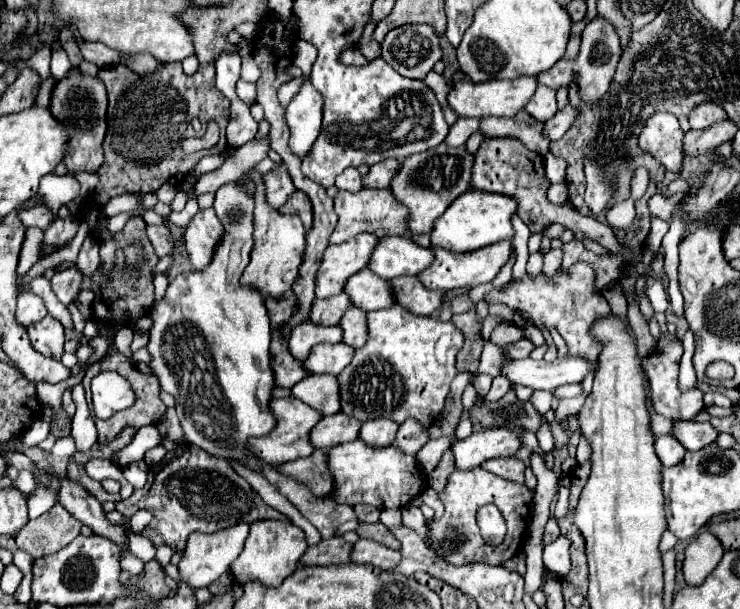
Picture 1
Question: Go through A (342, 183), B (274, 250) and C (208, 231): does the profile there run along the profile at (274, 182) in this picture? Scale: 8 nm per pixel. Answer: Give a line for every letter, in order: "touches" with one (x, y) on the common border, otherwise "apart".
A: apart
B: touches (265, 195)
C: apart

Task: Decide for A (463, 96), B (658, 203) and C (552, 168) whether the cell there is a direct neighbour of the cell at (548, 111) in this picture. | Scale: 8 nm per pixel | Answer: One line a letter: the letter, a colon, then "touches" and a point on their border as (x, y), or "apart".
A: touches (531, 97)
B: apart
C: apart

